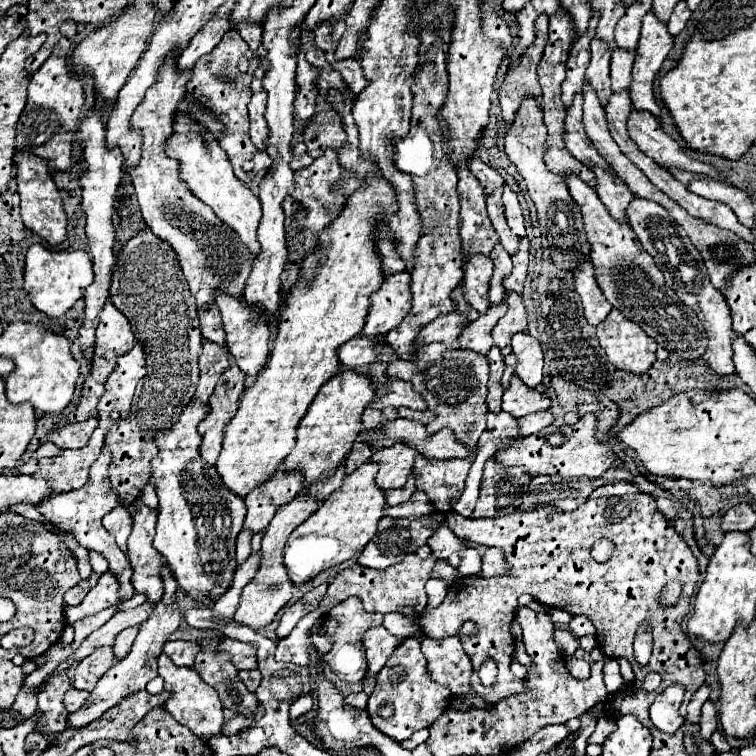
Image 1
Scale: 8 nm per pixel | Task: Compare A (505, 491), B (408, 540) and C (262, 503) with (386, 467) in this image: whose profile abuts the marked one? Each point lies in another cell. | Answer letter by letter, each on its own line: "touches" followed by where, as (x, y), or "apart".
A: apart
B: apart
C: apart

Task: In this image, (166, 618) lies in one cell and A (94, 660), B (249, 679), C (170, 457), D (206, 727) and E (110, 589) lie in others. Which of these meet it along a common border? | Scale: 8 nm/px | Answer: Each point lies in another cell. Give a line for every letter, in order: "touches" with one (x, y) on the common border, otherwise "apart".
A: touches (104, 674)
B: apart
C: touches (173, 575)
D: touches (157, 663)
E: apart

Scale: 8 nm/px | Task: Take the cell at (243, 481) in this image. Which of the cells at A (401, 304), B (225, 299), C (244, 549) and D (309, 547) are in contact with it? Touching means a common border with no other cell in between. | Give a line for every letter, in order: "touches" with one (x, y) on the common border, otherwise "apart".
A: touches (369, 304)
B: touches (267, 356)
C: apart
D: apart

